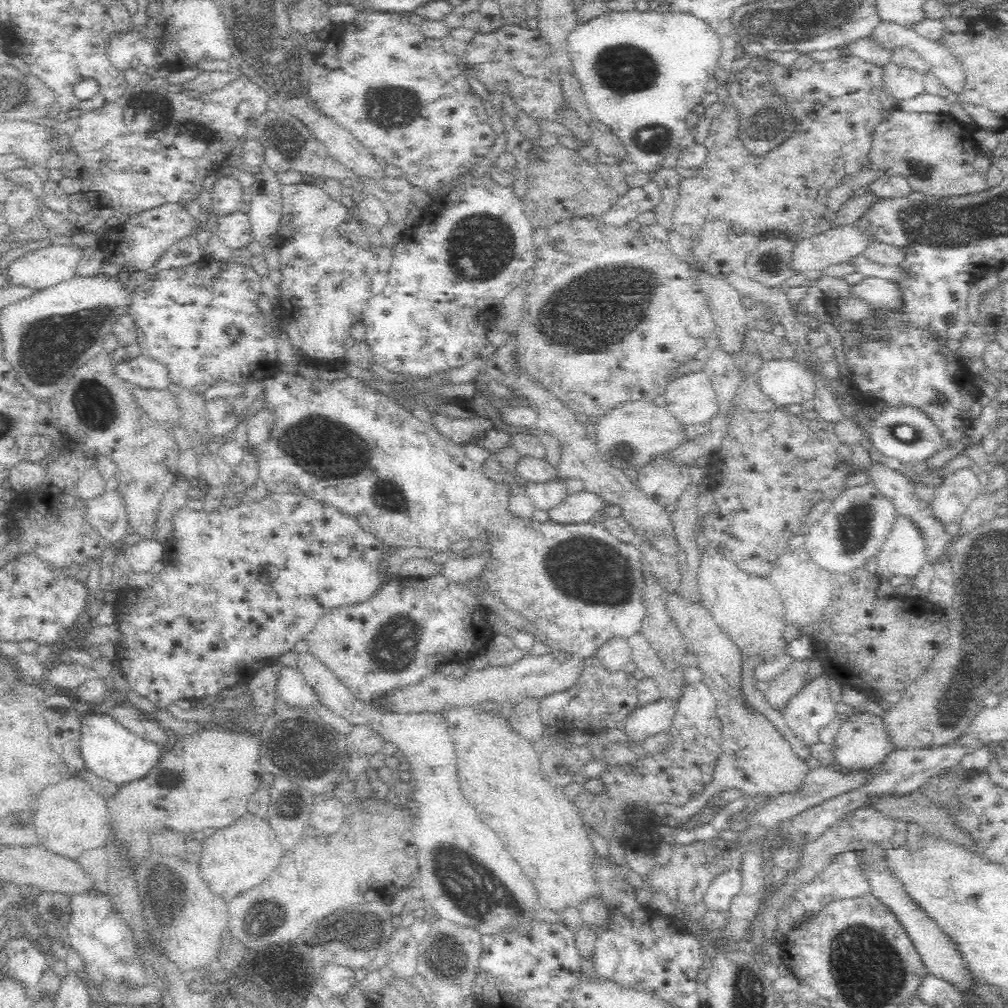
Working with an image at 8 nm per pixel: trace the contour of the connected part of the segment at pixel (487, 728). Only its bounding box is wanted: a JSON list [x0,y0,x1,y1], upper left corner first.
[436,702,596,912]

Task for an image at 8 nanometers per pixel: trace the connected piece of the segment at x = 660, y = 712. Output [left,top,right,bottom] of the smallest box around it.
[623,698,676,748]

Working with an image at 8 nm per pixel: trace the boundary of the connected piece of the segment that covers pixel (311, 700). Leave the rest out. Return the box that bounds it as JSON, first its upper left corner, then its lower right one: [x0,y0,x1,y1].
[276,665,321,711]

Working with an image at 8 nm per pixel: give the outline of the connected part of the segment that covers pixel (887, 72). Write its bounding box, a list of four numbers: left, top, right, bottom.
[883,64,924,100]

